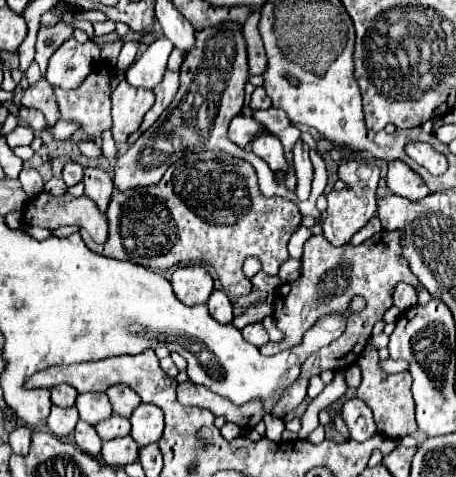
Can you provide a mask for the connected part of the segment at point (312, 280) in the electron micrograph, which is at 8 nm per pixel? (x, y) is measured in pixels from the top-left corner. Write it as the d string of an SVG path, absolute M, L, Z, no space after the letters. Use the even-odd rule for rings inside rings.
M382 230L380 234L368 238L360 246L346 244L346 246L332 246L324 236L312 236L304 244L304 254L302 254L302 276L296 282L282 284L284 296L274 298L274 318L276 326L286 334L284 342L268 342L266 346L260 348L264 356L272 356L276 352L294 348L300 344L304 332L324 314L330 312L342 312L348 318L346 332L328 344L326 348L316 350L312 356L308 356L302 364L302 372L296 378L296 382L280 396L280 400L274 404L274 414L284 416L292 412L306 396L306 386L308 380L314 374L320 374L322 370L344 370L346 366L354 364L356 358L362 354L364 346L370 340L372 326L382 320L382 312L386 312L392 305L392 291L398 282L412 284L414 288L418 286L416 276L408 268L408 260L402 256L400 248L400 232L386 232ZM354 296L362 296L366 300L364 310L360 312L350 312L348 304Z

